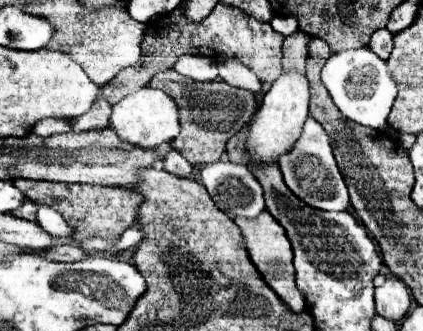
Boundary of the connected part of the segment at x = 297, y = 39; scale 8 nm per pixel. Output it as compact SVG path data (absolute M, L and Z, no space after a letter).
M302 31L292 33L282 43L282 67L286 71L304 73L304 63L308 57L308 41L310 37Z

